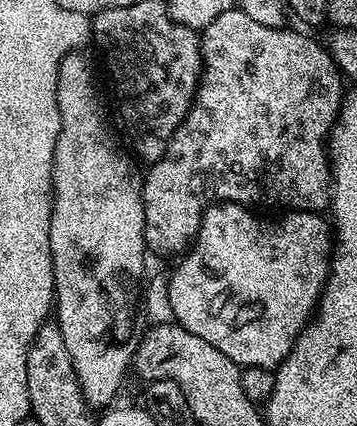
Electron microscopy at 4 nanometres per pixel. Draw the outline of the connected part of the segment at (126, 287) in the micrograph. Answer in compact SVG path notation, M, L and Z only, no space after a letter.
M70 53L59 65L57 74L57 100L59 101L59 141L55 141L55 157L53 158L53 212L51 213L51 257L53 258L53 290L55 292L55 322L63 333L63 342L67 345L67 353L71 353L71 365L75 365L75 377L79 377L79 385L85 394L85 400L90 408L105 409L114 402L117 390L125 379L125 374L130 374L133 365L133 354L137 352L137 341L143 334L141 319L143 320L143 279L141 274L145 271L145 218L143 217L143 201L141 200L142 176L137 175L133 168L134 160L123 148L117 144L113 131L109 128L109 119L105 116L105 107L101 104L101 95L97 92L97 79L93 76L93 67L81 56L81 53Z

